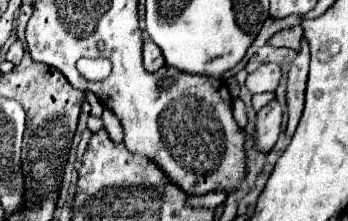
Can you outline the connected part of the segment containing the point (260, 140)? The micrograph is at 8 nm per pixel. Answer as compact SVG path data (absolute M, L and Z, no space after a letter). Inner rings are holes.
M273 99L271 103L267 103L259 113L257 113L257 147L261 151L269 151L275 141L281 135L281 117L283 117L283 109L279 105L277 99Z

